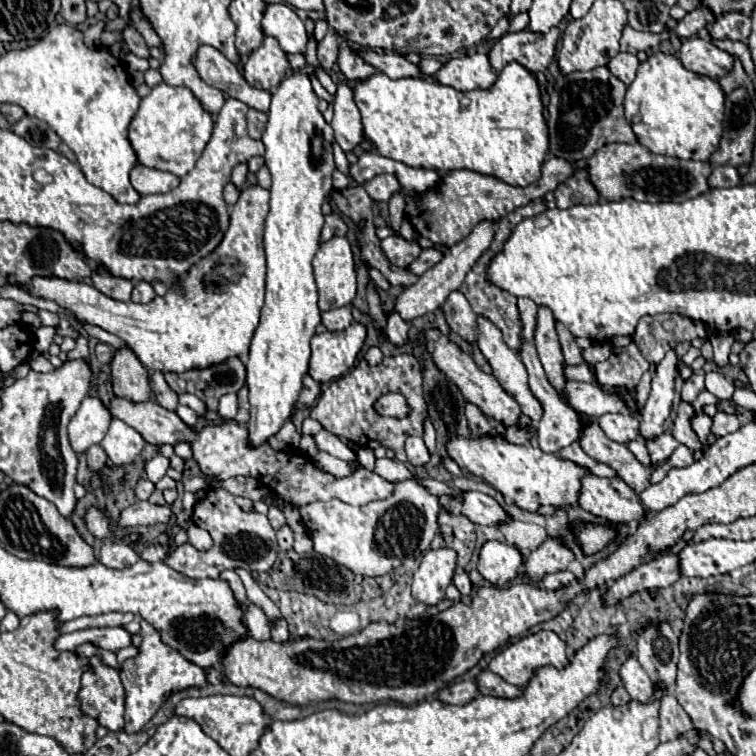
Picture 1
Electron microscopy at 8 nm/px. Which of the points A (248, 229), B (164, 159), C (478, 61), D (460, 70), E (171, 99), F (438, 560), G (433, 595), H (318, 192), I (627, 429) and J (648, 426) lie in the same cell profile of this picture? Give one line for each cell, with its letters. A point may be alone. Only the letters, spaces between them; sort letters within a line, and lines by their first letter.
A
B E
C D
F G
H
I
J

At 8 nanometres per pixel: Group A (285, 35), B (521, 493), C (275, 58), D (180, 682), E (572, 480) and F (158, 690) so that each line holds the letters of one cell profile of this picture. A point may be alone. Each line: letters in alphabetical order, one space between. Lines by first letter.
A
B E
C
D F

